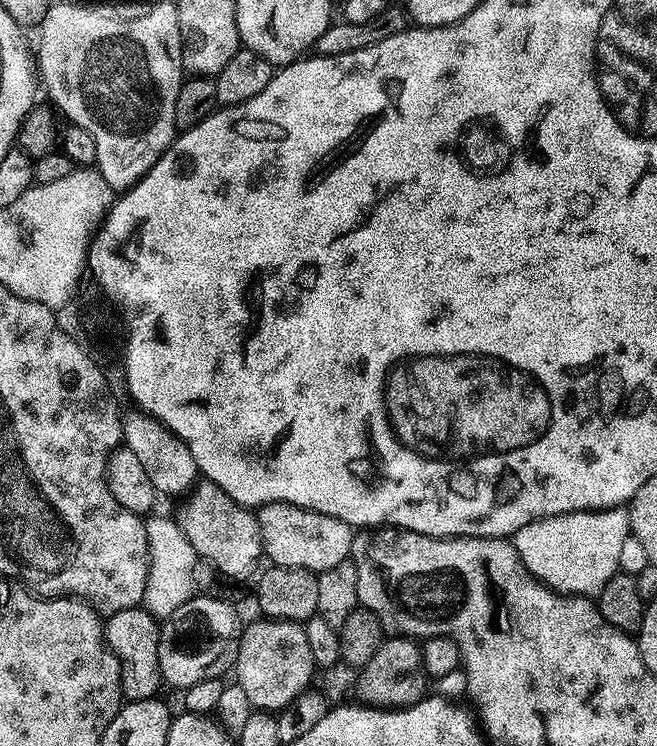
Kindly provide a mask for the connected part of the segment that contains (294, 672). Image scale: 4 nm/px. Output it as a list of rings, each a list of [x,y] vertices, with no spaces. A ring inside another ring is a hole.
[[[259,619],[241,631],[234,680],[242,686],[246,698],[250,698],[253,709],[276,714],[311,685],[308,683],[317,667],[314,654],[310,654],[310,646],[306,643],[303,623],[295,620]]]

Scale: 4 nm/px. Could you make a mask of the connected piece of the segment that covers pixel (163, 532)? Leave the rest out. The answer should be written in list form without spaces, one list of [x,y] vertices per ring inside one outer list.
[[[152,514],[146,520],[146,538],[148,539],[148,577],[146,578],[146,590],[144,591],[143,607],[148,609],[151,616],[166,618],[178,610],[187,600],[192,599],[197,591],[196,580],[192,575],[196,572],[198,557],[196,551],[186,542],[186,534],[177,526],[175,519],[171,515],[156,516]]]

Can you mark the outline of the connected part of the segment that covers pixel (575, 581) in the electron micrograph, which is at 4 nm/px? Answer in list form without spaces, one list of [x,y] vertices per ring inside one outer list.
[[[618,507],[602,512],[567,512],[535,520],[516,532],[514,543],[526,570],[540,583],[565,596],[596,598],[602,586],[620,571],[618,557],[622,542],[629,537],[627,511]]]

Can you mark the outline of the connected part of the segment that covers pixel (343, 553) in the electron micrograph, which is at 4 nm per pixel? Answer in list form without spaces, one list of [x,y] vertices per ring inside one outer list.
[[[261,504],[256,512],[260,527],[260,547],[275,566],[290,566],[310,570],[317,574],[330,570],[338,562],[352,555],[352,525],[314,510],[299,508],[293,504]]]

